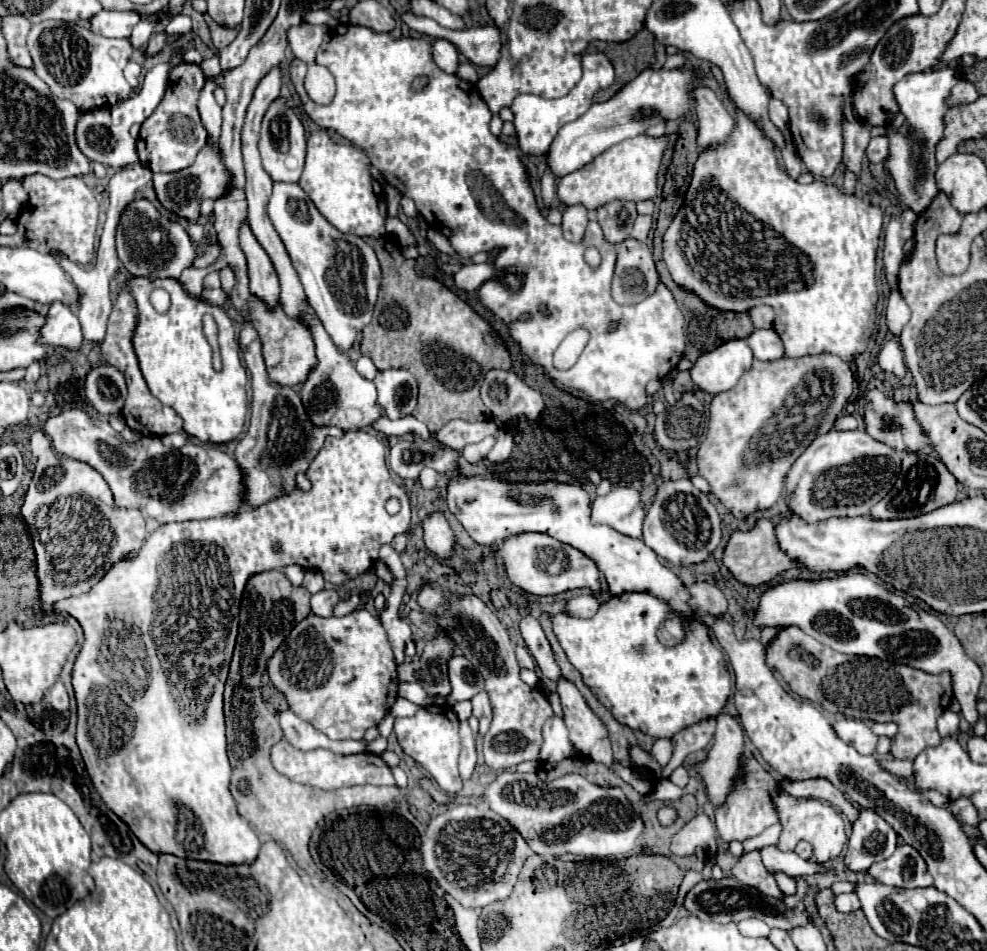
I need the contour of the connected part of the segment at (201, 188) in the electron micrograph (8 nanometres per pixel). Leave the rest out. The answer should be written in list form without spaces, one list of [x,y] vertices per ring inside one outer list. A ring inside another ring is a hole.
[[[207,142],[201,152],[197,154],[197,160],[181,170],[181,172],[173,172],[173,174],[153,174],[153,184],[155,184],[155,192],[157,192],[157,198],[159,202],[169,208],[171,212],[175,212],[177,216],[183,216],[183,218],[189,218],[191,222],[195,222],[199,218],[199,206],[205,198],[213,198],[217,200],[219,196],[223,196],[231,188],[231,172],[227,170],[227,166],[223,164],[223,156],[221,156],[221,150],[217,144],[211,144]]]

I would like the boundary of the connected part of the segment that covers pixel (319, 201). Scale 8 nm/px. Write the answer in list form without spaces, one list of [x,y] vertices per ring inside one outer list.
[[[319,130],[307,138],[307,162],[299,178],[301,188],[317,210],[339,230],[355,236],[383,236],[387,204],[381,184],[367,170],[367,154],[353,144],[335,144],[327,132]]]

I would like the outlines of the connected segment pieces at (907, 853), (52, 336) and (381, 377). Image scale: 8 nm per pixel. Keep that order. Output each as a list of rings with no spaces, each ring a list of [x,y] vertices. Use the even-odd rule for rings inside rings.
[[[897,844],[891,858],[877,862],[869,868],[869,876],[881,884],[899,888],[933,886],[933,878],[927,872],[927,864],[921,854],[909,844]]]
[[[63,302],[51,304],[47,322],[41,328],[41,342],[49,346],[65,346],[69,350],[77,350],[81,346],[81,324],[71,306]]]
[[[383,370],[375,376],[375,386],[377,386],[377,404],[383,408],[383,414],[389,420],[397,420],[397,418],[405,418],[413,412],[415,404],[417,404],[417,380],[411,372],[407,370]]]

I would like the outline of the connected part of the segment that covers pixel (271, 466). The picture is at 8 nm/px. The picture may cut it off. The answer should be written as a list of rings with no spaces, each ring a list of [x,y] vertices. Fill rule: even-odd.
[[[243,324],[239,346],[243,350],[243,358],[247,370],[251,372],[251,424],[245,438],[239,442],[235,456],[241,468],[245,468],[245,484],[247,484],[247,506],[257,508],[273,498],[285,496],[295,486],[295,474],[305,472],[317,452],[323,448],[323,442],[329,434],[343,434],[341,428],[317,428],[309,424],[305,416],[305,408],[295,390],[287,386],[273,384],[267,378],[265,362],[261,356],[261,340],[257,332]]]

